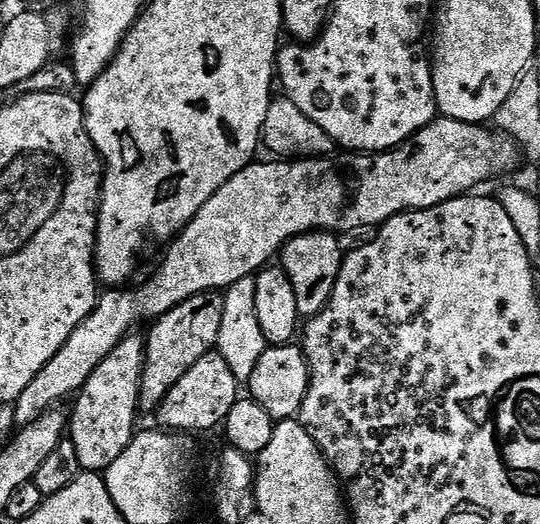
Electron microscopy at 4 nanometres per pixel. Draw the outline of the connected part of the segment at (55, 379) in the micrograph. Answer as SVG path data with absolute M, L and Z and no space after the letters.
M437 118L422 130L418 130L404 144L379 153L373 159L368 154L336 154L331 158L280 158L274 163L260 164L253 162L226 186L222 186L198 210L198 214L185 226L184 231L167 245L168 253L160 264L160 270L152 280L145 282L141 288L129 287L127 290L104 290L99 293L94 310L66 338L62 350L38 370L38 375L26 390L22 390L16 399L17 425L23 426L37 420L41 414L51 408L63 405L63 400L71 401L98 370L98 362L118 346L133 331L135 324L143 320L155 322L174 306L186 302L203 292L220 292L227 290L234 282L242 278L256 276L269 262L277 259L278 253L296 236L307 232L330 232L345 234L356 232L359 228L372 228L384 224L399 212L417 212L423 208L433 208L442 202L452 200L455 196L471 193L479 184L508 172L521 159L522 153L515 140L499 130L493 130L484 124L467 124L447 118Z

